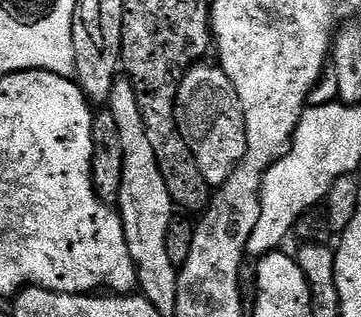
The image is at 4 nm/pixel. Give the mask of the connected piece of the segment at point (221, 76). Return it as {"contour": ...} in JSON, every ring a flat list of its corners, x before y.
{"contour":[[192,65,178,87,178,132,182,132,188,151,194,156,209,187,219,188,246,156,246,120,242,104,238,100,238,92,234,92,234,84,230,84,230,76,226,76,219,65,200,65]]}

